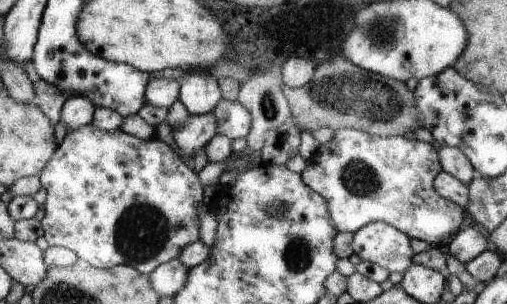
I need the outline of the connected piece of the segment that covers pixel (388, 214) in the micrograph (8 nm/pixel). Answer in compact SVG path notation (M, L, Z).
M345 128L339 129L334 132L334 137L331 141L319 145L318 153L313 155L313 159L307 162L306 168L300 173L300 176L304 179L305 185L309 189L313 189L315 193L319 193L325 203L329 205L329 217L332 218L333 225L337 227L337 231L345 232L349 231L355 233L359 229L364 228L365 225L371 222L388 222L389 225L396 226L397 229L404 231L408 234L409 238L425 241L429 245L439 245L450 235L456 235L457 232L468 222L467 213L465 208L461 205L457 205L456 202L449 201L441 197L436 191L435 179L440 175L441 170L444 167L440 163L440 156L438 151L433 148L433 145L429 142L421 140L409 140L405 136L379 136L367 133L367 131L361 131L361 129Z

